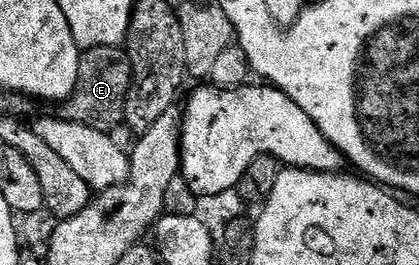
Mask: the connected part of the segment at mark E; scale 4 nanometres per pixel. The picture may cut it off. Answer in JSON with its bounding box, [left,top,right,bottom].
[63,46,132,133]

